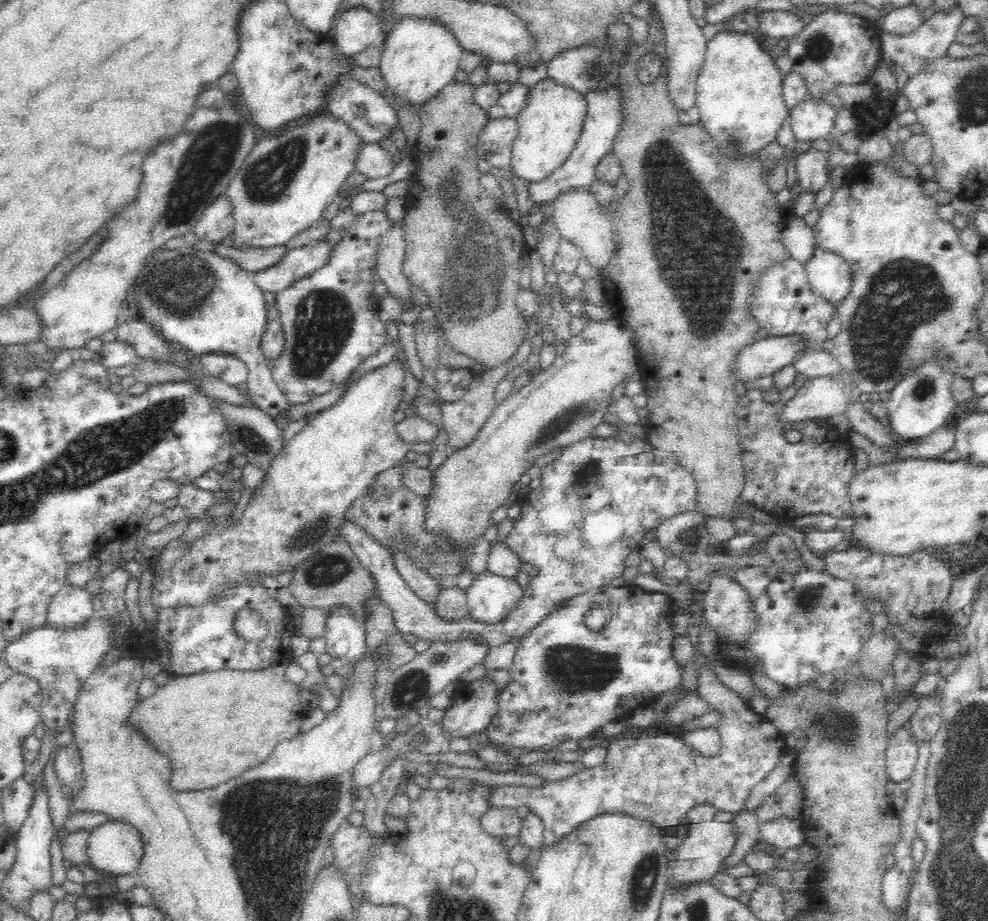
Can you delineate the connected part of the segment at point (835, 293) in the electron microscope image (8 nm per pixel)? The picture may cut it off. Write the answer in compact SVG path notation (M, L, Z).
M817 247L805 264L813 294L838 306L851 288L851 267L838 254Z

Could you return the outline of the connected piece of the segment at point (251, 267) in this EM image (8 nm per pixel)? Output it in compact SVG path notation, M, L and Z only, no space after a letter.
M220 243L214 245L215 254L232 260L248 273L258 273L278 265L278 262L281 262L282 258L286 257L288 250L290 249L286 245L282 245L238 253L238 251L234 251L234 249Z

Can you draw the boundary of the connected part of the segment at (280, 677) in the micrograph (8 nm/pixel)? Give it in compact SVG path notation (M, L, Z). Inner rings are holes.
M289 659L280 663L267 666L260 670L230 670L216 669L209 673L196 673L193 675L180 675L176 678L169 678L169 681L163 686L159 686L156 694L152 694L148 698L142 699L131 715L131 722L139 726L139 730L143 734L148 734L148 738L154 742L154 746L162 748L162 752L166 752L170 758L174 758L176 768L174 768L174 788L176 790L202 790L202 788L214 788L220 782L226 782L238 774L242 774L244 770L252 768L258 762L264 762L272 750L276 748L276 744L284 738L294 738L296 734L300 735L300 726L302 720L306 717L308 706L304 707L300 700L301 685L286 678L286 668L288 668Z

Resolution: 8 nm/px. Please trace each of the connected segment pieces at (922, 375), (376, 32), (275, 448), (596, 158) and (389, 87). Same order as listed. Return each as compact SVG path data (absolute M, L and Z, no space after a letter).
M927 363L922 369L902 379L888 393L887 413L890 414L888 429L900 440L913 441L930 434L949 420L955 407L950 394L949 382L954 375L946 363Z
M356 6L345 10L334 24L335 43L352 58L384 37L381 20L367 8Z
M216 397L210 398L211 406L215 408L224 419L226 430L228 431L231 445L236 456L246 456L247 461L253 466L260 468L266 472L267 466L285 445L284 436L282 435L282 427L280 427L274 419L264 412L260 407L248 407L246 405L238 405Z
M615 84L610 90L606 90L606 92L588 91L585 93L585 97L586 101L588 101L588 112L580 138L570 153L570 156L552 174L549 174L546 178L538 182L531 182L530 187L526 187L533 204L542 206L543 218L542 222L536 224L534 227L522 227L524 244L529 250L534 250L543 240L543 227L545 226L545 221L548 221L548 218L553 214L552 207L550 206L556 202L556 198L568 189L588 187L595 179L598 164L612 150L621 121L619 94L617 88L615 88Z
M404 18L404 20L396 21L393 27L393 30L384 37L385 49L378 65L382 80L386 84L384 94L386 94L386 98L394 100L400 108L404 108L404 106L420 108L438 97L438 94L454 80L456 72L460 69L463 48L450 31L431 21Z

